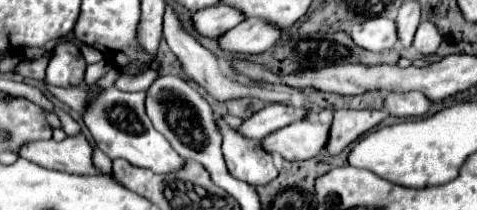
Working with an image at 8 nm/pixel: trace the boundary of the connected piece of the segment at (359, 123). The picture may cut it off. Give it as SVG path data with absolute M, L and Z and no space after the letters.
M344 109L334 111L330 137L324 151L330 155L338 155L362 133L376 127L386 115L388 115L386 111L366 111L366 109L364 111L344 111Z

